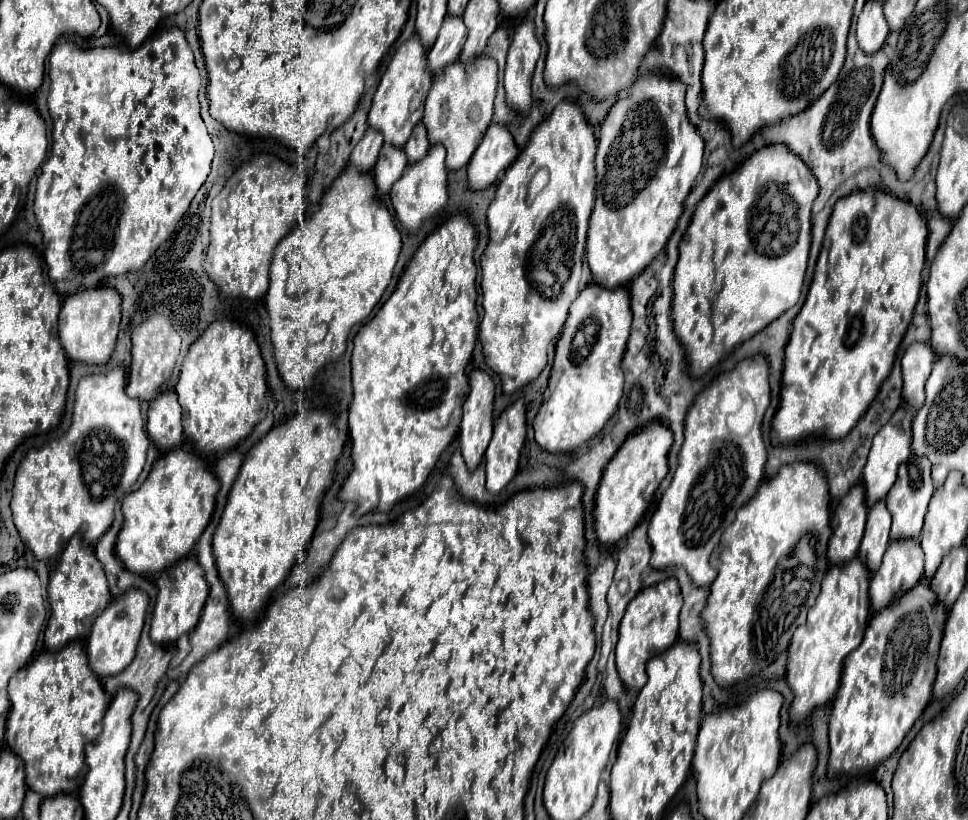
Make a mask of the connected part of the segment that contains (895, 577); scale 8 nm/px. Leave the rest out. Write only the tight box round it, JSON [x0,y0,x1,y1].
[870,539,924,613]

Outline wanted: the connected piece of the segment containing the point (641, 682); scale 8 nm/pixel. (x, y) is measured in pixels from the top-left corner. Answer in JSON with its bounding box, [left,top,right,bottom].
[616,577,682,691]

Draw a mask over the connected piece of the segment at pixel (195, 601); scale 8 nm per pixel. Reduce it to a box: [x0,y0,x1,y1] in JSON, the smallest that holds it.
[150,557,208,645]

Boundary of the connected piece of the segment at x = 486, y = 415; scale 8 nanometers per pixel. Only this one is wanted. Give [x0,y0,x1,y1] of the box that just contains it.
[460,371,494,471]

